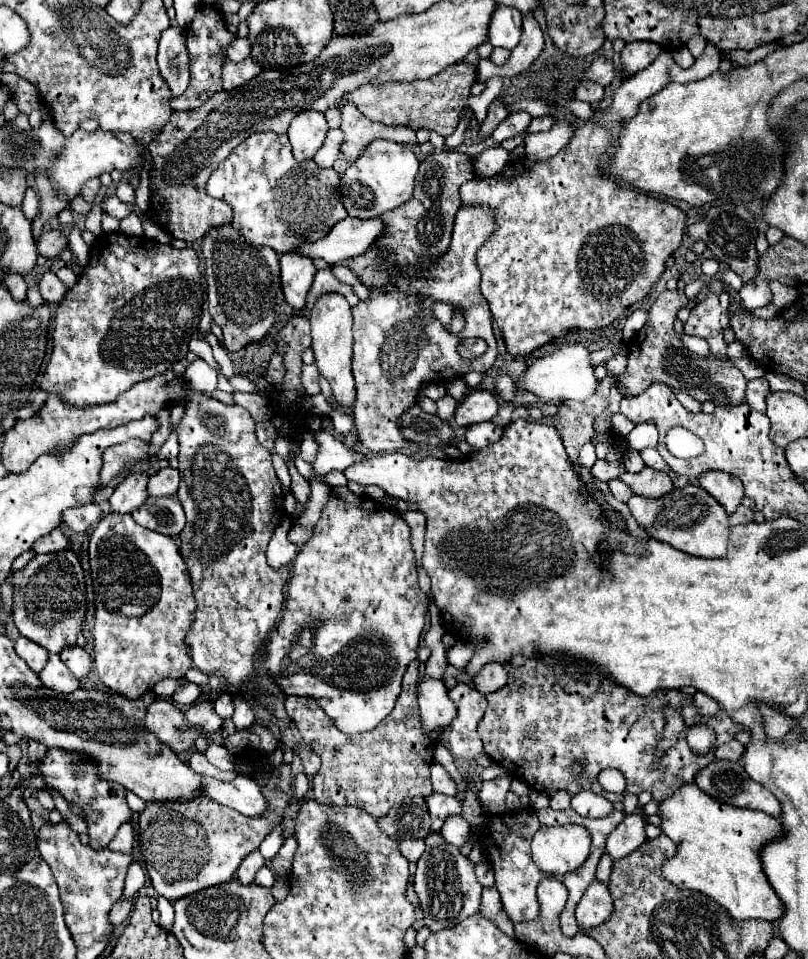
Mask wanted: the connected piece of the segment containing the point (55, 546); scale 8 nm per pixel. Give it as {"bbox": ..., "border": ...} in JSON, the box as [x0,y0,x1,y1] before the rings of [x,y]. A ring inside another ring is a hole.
{"bbox":[31,529,67,553],"border":[[[55,529],[53,533],[49,533],[45,537],[39,537],[31,545],[31,551],[35,551],[35,553],[57,553],[57,551],[63,551],[65,547],[67,547],[65,535],[61,533],[61,529]]]}

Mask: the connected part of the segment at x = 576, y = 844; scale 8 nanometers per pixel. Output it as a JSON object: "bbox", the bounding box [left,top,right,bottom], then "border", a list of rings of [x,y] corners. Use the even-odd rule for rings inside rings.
{"bbox":[531,825,591,875],"border":[[[581,825],[541,827],[531,841],[535,865],[549,875],[575,871],[591,851],[591,833]]]}

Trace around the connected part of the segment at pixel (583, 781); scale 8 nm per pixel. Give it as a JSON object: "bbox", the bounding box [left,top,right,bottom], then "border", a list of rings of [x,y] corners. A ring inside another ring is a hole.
{"bbox":[477,655,745,803],"border":[[[515,655],[507,667],[507,685],[487,695],[489,707],[479,721],[477,731],[485,753],[497,765],[511,777],[523,779],[531,789],[545,795],[567,791],[573,797],[579,791],[593,791],[615,803],[623,801],[625,795],[649,791],[653,801],[661,803],[679,787],[693,783],[695,775],[715,759],[711,753],[699,757],[689,749],[685,733],[691,725],[705,723],[715,729],[717,745],[731,741],[737,731],[745,729],[723,709],[717,711],[715,717],[699,715],[693,697],[683,691],[655,691],[649,697],[639,697],[583,659],[575,661],[575,657],[566,656],[527,659]],[[663,707],[683,713],[685,731],[679,733],[673,747],[663,755],[657,755],[657,741],[663,737],[665,727]],[[575,763],[583,765],[581,773],[573,773]],[[609,767],[615,767],[625,775],[625,793],[615,795],[599,785],[597,775]]]}

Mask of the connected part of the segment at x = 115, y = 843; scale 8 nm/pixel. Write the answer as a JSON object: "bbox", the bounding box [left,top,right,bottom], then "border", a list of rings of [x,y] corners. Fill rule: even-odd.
{"bbox":[109,823,134,853],"border":[[[125,823],[117,835],[113,837],[113,841],[109,843],[109,849],[111,851],[127,851],[127,853],[132,853],[134,845],[134,829],[129,823]]]}

